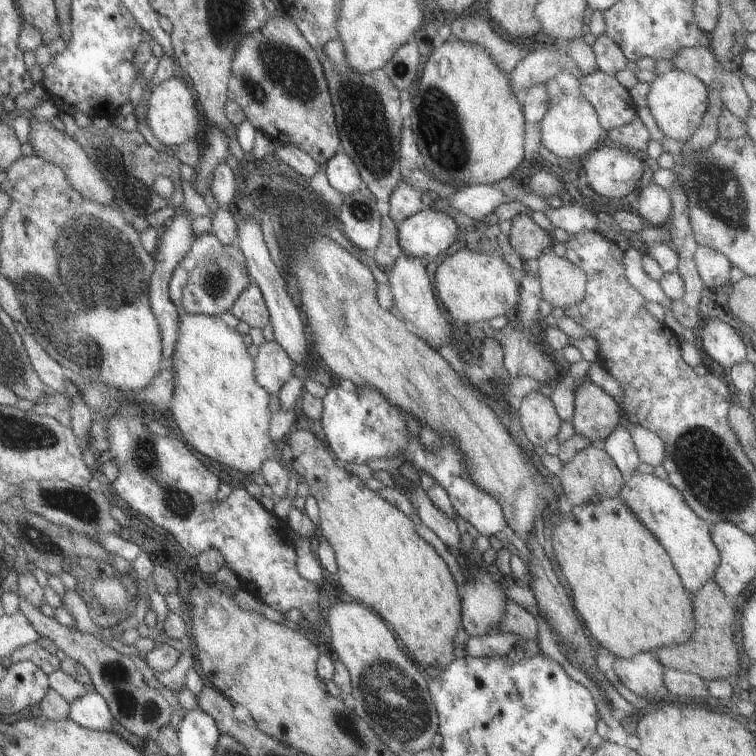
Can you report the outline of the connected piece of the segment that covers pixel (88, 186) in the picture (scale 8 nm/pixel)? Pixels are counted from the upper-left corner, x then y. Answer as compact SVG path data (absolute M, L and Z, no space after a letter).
M30 116L28 120L31 122L32 132L30 132L29 143L34 148L34 153L47 162L60 166L64 170L68 183L89 202L100 202L104 206L113 206L115 198L115 190L86 155L86 152L74 143L63 132L56 130L50 122L38 122Z

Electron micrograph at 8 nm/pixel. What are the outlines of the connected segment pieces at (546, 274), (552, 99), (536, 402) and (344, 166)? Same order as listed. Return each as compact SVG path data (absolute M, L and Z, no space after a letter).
M551 248L538 256L536 264L542 299L553 307L565 309L584 298L587 276L578 265L555 255Z
M560 70L556 76L545 80L544 83L546 94L548 94L548 108L546 114L540 119L540 144L543 144L550 152L554 152L556 156L568 158L570 161L590 154L598 147L600 138L606 135L600 126L596 110L580 92L579 80L572 72Z
M532 392L532 394L526 394L522 402L516 406L522 430L534 445L546 444L548 440L554 440L558 436L562 420L550 397Z
M341 151L334 154L327 161L326 178L328 178L328 182L334 190L338 190L338 192L344 195L358 191L358 186L363 181L358 168L356 168L356 164L354 164L354 160L348 154L344 154Z

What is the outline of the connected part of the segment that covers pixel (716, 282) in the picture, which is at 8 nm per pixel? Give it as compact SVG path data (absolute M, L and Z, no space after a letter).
M700 246L694 252L694 262L696 262L700 280L706 288L718 288L729 280L732 264L724 254L712 248Z

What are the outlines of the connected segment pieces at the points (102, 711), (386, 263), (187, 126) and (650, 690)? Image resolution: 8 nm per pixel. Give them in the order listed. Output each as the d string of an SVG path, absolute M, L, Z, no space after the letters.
M93 689L70 703L68 719L88 730L111 732L115 718L112 716L106 700Z
M388 215L381 216L380 242L371 254L374 255L374 262L384 271L388 271L402 254L398 244L398 224Z
M172 76L158 86L154 86L148 96L146 109L146 122L156 140L165 145L185 144L190 140L197 140L198 126L200 126L201 113L196 103L195 92L189 82L182 82L180 78Z
M653 651L638 652L632 658L616 657L610 672L616 672L616 678L640 696L656 697L658 688L664 688L664 666Z

